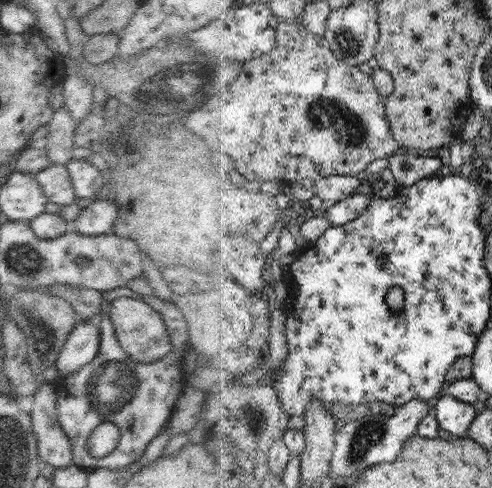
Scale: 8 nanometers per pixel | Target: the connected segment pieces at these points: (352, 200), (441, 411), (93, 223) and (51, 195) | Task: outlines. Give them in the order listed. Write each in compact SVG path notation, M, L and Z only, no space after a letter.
M366 189L343 201L331 203L324 211L332 226L344 226L363 216L364 210L370 208L371 195L369 189Z
M446 394L439 399L436 407L442 428L454 437L468 433L470 424L476 418L476 410L472 403L466 403L454 395Z
M112 198L91 200L82 204L80 215L70 224L70 230L96 236L110 233L118 217L118 206Z
M52 161L38 172L36 177L46 195L47 202L55 202L62 206L79 202L67 165Z

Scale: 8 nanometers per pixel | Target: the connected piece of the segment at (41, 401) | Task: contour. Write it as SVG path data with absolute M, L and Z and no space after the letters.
M56 380L39 386L30 415L41 465L64 468L73 464L73 446L58 422L55 386Z

